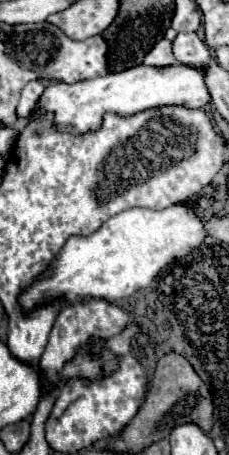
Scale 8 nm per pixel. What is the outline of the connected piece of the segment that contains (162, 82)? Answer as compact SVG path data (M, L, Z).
M137 65L119 73L109 73L105 77L81 81L81 83L53 83L49 85L33 111L53 111L57 129L71 133L85 133L97 129L101 125L101 117L109 111L129 115L139 113L141 109L161 107L161 105L183 105L189 109L201 109L211 101L211 93L205 83L203 67L189 65L167 65L167 67L147 67Z

